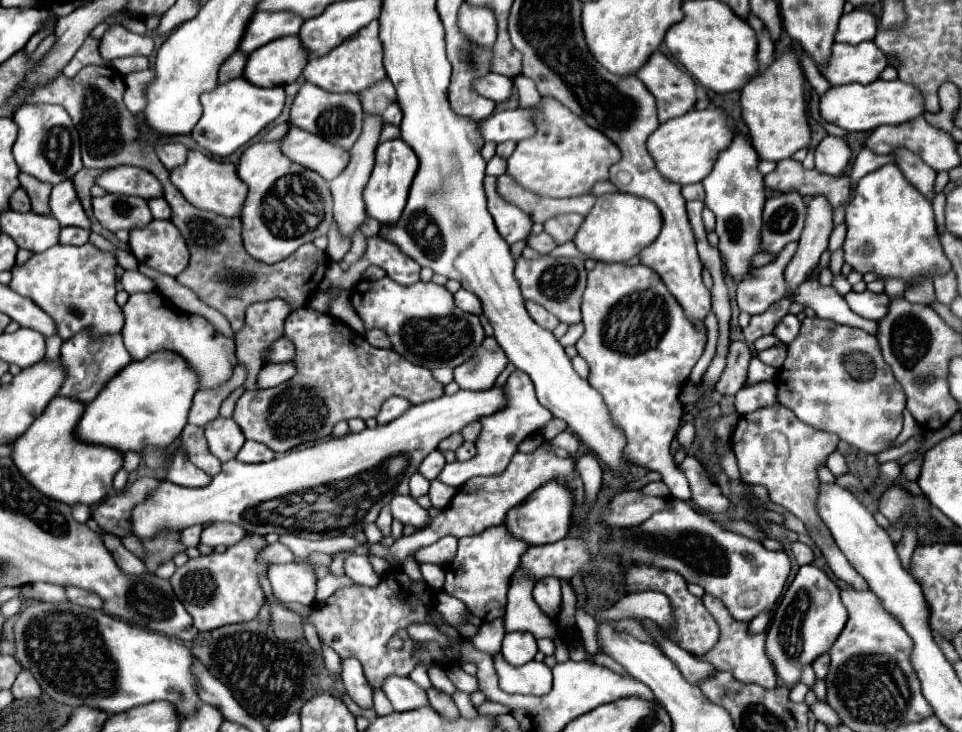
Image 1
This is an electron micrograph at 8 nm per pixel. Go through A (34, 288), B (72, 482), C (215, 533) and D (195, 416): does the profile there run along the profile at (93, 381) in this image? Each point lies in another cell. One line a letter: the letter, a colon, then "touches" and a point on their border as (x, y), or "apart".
A: touches (91, 335)
B: touches (72, 399)
C: apart
D: apart

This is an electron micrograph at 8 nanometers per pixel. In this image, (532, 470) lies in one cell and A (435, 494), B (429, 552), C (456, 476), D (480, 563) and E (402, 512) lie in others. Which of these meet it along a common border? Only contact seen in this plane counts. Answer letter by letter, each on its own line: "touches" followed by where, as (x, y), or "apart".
A: touches (451, 499)
B: touches (436, 540)
C: touches (488, 476)
D: touches (481, 531)
E: touches (426, 526)

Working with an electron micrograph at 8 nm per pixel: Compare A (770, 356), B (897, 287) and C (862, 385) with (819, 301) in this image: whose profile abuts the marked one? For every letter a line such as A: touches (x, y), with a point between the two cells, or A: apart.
A: apart
B: apart
C: touches (845, 324)

